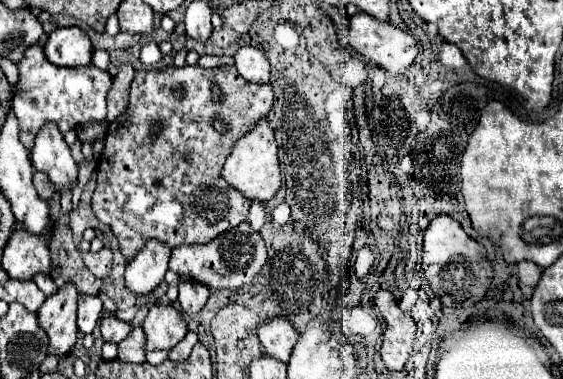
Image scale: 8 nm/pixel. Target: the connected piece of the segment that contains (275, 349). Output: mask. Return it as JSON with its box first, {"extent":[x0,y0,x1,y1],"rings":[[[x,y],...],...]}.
{"extent":[258,318,298,362],"rings":[[[270,318],[258,328],[258,338],[262,354],[280,362],[288,362],[292,348],[298,342],[298,332],[284,318]]]}

